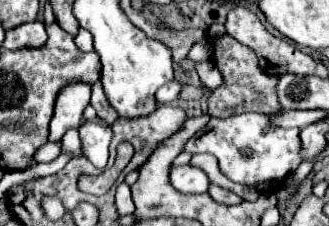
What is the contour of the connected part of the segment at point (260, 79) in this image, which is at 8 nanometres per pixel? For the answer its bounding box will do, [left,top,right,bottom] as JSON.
[207,35,282,119]

